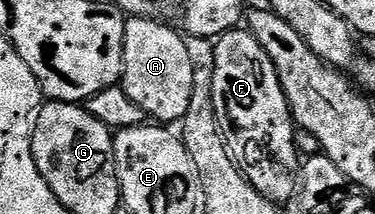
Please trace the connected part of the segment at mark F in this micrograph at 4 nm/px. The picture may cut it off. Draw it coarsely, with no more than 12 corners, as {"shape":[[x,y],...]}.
{"shape":[[247,29],[215,40],[212,100],[236,166],[271,192],[297,158],[278,73]]}

